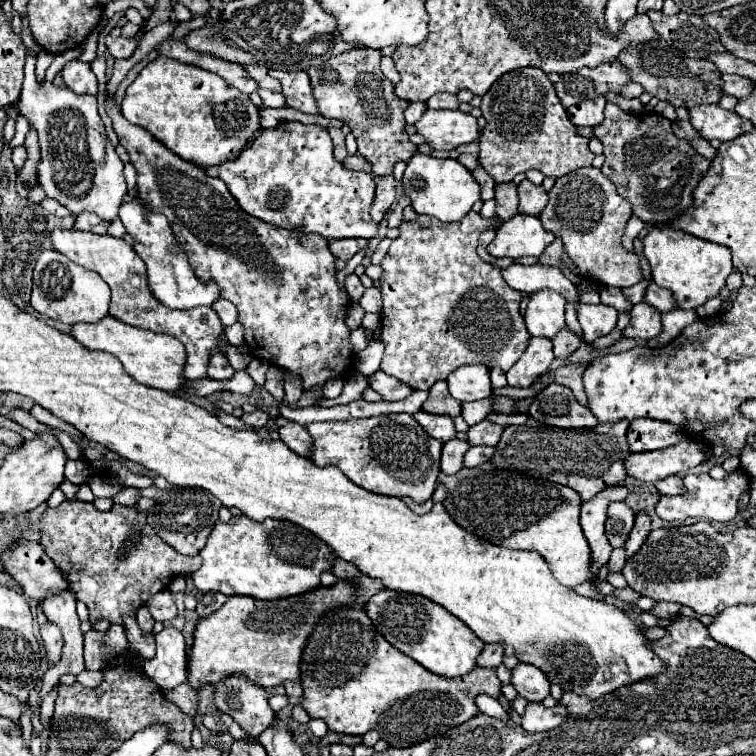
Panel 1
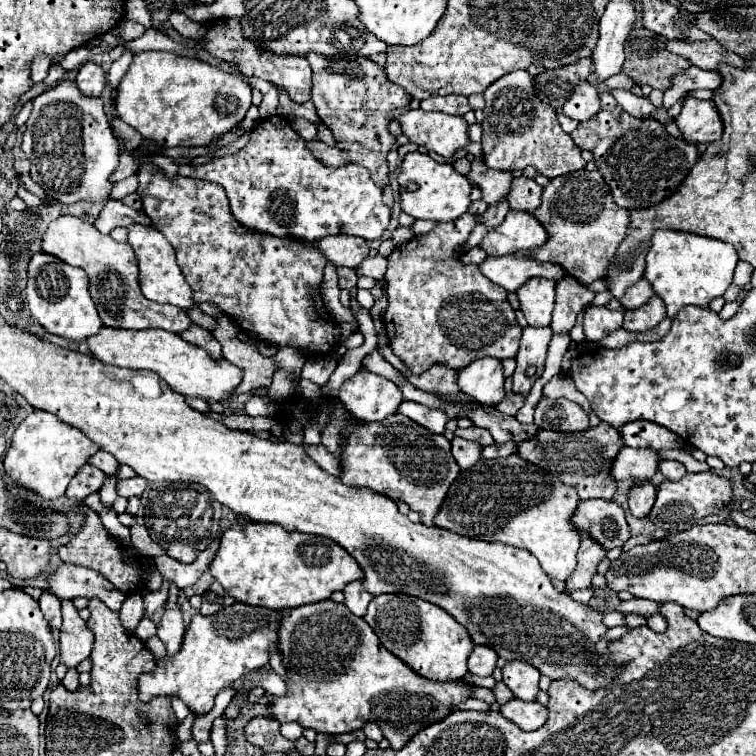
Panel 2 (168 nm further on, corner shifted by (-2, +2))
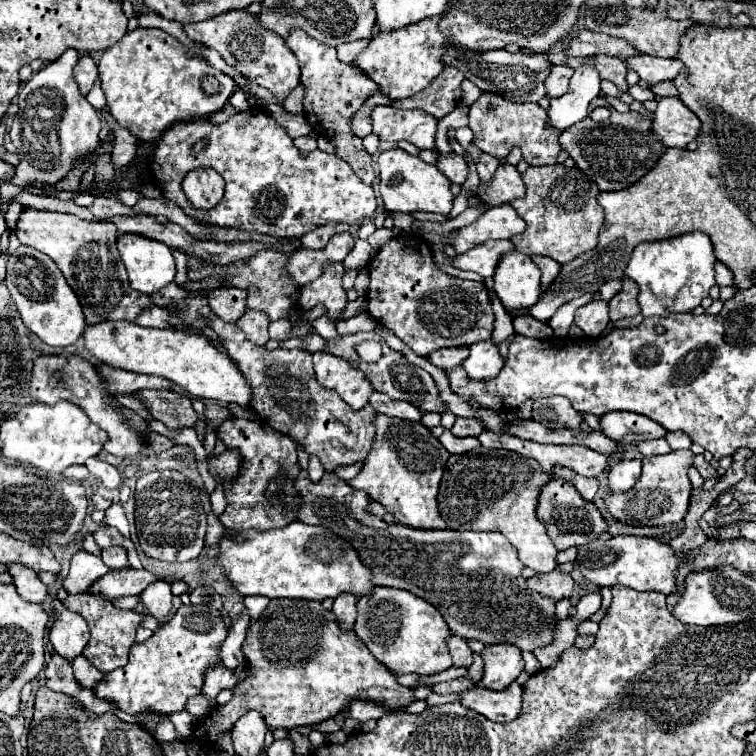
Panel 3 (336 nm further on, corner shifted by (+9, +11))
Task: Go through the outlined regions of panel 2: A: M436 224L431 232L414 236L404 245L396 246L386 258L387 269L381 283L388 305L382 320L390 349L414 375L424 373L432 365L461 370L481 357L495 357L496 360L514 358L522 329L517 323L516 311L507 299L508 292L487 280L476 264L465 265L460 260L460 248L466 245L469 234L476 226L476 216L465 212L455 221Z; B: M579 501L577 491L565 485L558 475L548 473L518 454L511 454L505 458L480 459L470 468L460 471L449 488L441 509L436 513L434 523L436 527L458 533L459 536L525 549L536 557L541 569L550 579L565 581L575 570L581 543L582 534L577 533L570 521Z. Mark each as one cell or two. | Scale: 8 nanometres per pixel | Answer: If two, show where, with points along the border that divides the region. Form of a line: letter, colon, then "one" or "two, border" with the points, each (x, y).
A: one
B: one

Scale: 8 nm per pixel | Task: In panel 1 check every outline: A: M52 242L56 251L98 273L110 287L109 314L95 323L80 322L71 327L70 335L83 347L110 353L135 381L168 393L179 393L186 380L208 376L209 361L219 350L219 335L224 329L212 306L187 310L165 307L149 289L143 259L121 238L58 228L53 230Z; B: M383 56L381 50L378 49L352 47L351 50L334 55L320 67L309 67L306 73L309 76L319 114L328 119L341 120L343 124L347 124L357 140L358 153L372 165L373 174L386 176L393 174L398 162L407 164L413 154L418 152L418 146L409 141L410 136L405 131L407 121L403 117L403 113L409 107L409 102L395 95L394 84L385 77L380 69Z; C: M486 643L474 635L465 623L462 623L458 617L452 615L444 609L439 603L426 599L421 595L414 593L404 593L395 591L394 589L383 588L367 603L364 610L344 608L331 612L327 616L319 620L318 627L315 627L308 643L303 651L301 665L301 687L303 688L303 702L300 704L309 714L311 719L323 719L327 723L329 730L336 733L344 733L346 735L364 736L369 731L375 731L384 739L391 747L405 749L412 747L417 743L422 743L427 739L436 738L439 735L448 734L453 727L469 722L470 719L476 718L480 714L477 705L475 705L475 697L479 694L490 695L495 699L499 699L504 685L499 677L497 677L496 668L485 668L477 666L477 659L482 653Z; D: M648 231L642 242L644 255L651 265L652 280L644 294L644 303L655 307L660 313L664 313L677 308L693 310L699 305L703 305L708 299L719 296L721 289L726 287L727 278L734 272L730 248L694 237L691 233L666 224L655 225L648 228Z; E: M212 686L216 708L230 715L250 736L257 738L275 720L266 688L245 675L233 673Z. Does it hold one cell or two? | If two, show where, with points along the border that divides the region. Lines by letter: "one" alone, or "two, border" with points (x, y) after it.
A: two, border (109, 314), (123, 322), (174, 336), (185, 350), (181, 374), (186, 379)
B: one
C: two, border (363, 610), (376, 630), (390, 644), (432, 672), (448, 677), (460, 676), (476, 666)
D: two, border (652, 280), (673, 295), (678, 307)
E: one

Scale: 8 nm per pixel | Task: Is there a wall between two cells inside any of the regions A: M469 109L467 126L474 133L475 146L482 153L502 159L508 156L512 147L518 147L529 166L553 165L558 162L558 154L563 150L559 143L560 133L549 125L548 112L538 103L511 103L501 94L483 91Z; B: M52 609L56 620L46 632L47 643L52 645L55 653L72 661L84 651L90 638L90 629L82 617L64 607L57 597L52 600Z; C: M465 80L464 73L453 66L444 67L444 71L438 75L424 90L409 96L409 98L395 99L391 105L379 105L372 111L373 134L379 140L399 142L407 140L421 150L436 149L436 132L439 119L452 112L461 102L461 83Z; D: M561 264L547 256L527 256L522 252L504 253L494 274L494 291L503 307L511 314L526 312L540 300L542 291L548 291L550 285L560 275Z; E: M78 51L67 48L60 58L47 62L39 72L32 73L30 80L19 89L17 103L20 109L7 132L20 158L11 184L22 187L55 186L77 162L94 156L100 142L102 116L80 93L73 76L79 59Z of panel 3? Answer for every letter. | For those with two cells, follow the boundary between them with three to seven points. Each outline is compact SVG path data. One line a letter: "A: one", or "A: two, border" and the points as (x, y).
A: one
B: one
C: two, border (391, 106), (420, 108), (438, 119)
D: two, border (531, 256), (533, 263), (540, 270), (540, 287), (543, 290)
E: one

